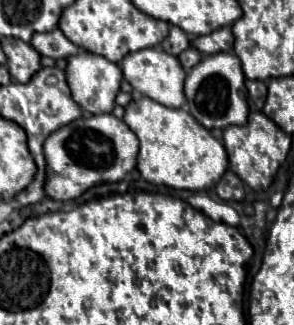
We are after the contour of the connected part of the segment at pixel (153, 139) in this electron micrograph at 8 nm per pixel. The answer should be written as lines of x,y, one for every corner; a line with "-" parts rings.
137,97
125,107
123,121
141,141
137,169
149,183
173,189
205,191
215,187
229,167
225,147
185,109
171,109
149,97

